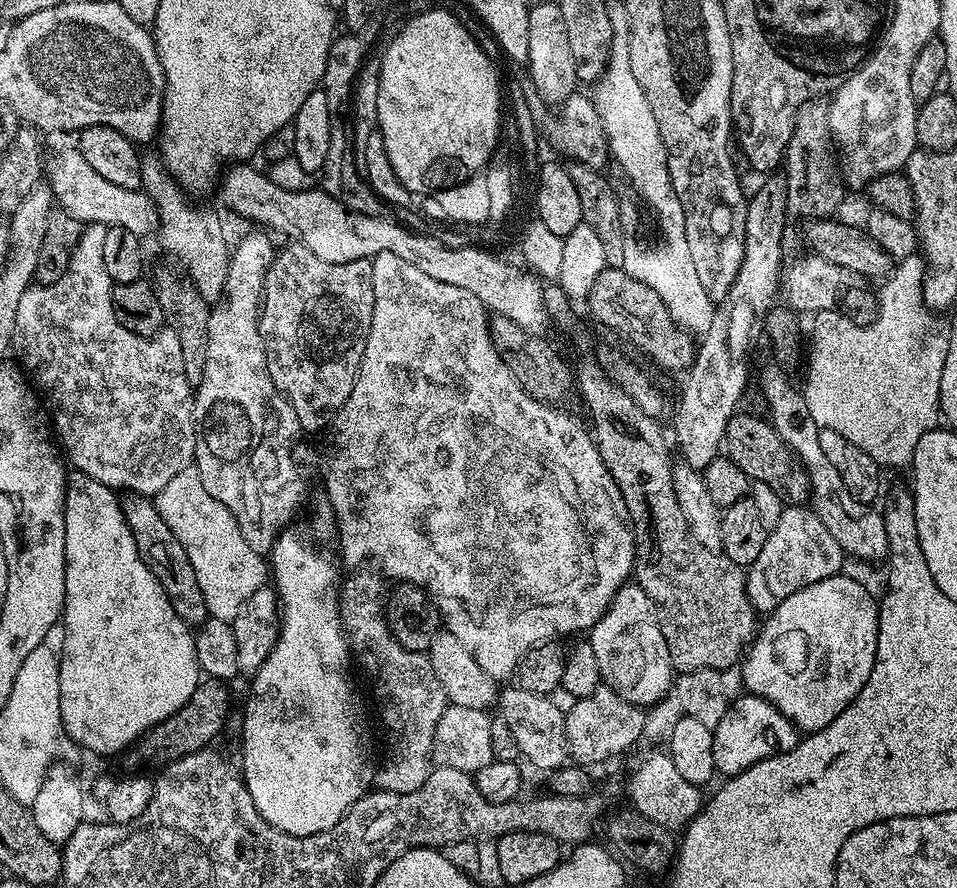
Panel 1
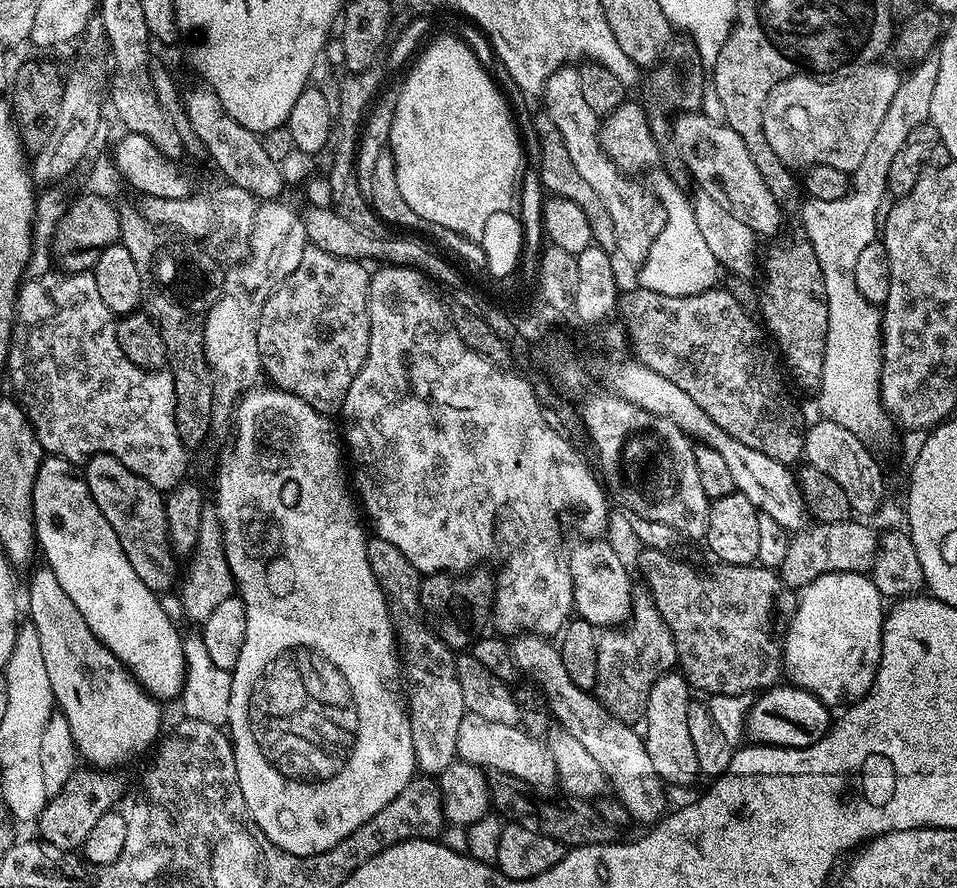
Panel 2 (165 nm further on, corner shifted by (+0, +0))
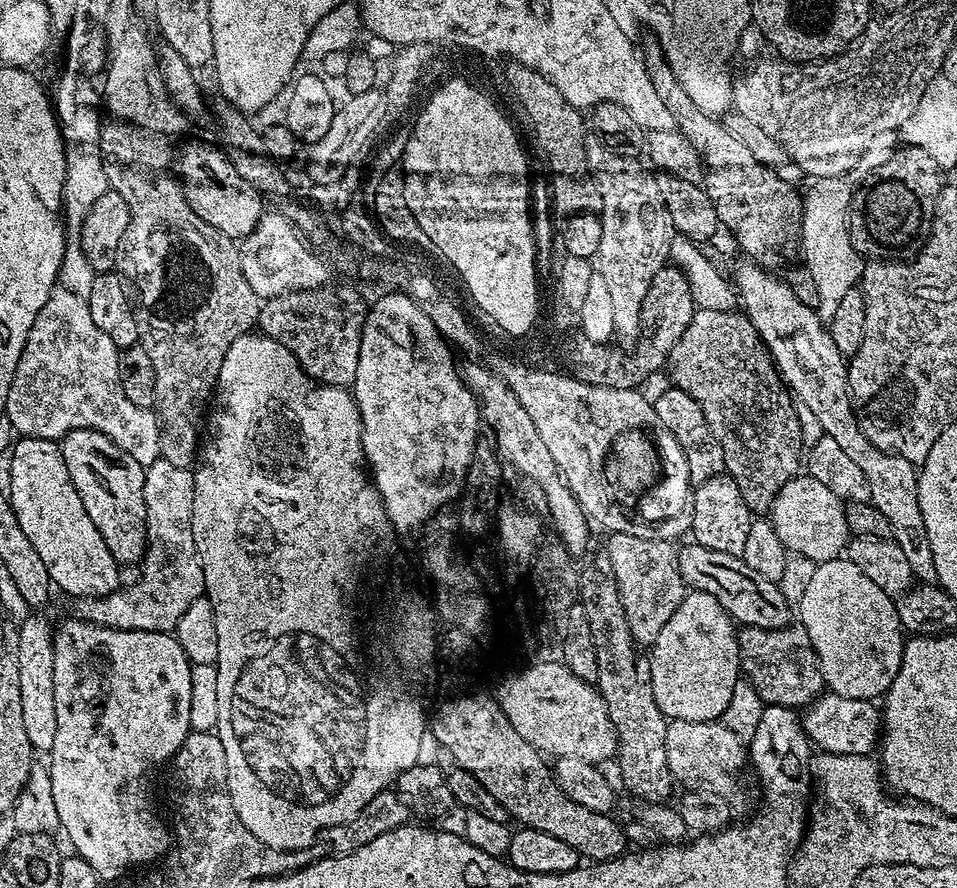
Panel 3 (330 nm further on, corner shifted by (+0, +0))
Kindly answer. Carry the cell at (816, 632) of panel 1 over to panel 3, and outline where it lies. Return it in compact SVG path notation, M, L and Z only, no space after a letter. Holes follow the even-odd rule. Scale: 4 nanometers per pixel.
M837 558L825 564L817 564L811 570L812 577L809 578L808 585L800 596L798 620L810 634L810 642L822 666L827 691L842 698L859 700L875 701L883 697L902 666L906 639L905 630L898 618L896 600L878 590L878 586L874 586L874 582L870 582L870 578L866 578L866 574L847 558Z

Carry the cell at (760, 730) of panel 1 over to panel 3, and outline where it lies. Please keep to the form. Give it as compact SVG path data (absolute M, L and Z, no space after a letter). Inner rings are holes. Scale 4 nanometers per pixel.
M830 691L803 709L802 723L809 741L820 752L830 754L872 756L882 739L882 712L873 701L842 698Z

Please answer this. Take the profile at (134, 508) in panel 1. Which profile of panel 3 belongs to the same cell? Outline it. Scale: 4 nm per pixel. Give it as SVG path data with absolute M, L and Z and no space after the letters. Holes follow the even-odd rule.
M70 430L70 434L59 441L59 446L66 470L70 470L70 482L74 482L86 514L90 514L94 526L98 526L106 550L110 550L117 565L139 565L148 548L146 498L142 494L145 465L134 462L126 450L118 450L118 446L114 446L106 434L98 434L98 430Z

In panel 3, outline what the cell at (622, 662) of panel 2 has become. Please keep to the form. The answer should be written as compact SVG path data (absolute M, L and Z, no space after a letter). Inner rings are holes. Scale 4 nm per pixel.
M621 532L611 533L607 539L606 560L618 582L618 592L622 594L622 610L626 610L630 634L634 634L637 645L651 646L686 593L677 568L677 549L666 540L634 538Z

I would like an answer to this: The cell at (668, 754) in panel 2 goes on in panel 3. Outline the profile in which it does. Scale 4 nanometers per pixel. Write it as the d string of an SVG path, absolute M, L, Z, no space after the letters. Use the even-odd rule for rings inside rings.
M693 590L685 593L682 602L675 608L674 614L670 616L670 621L666 622L666 624L662 626L662 630L659 631L658 638L655 639L654 644L651 645L649 649L648 657L651 662L651 686L654 691L654 700L658 703L658 708L662 711L664 716L670 720L694 721L717 721L723 717L726 706L728 702L730 702L730 697L740 682L740 643L736 624L729 614L725 612L724 608L720 606L718 599L702 591Z

